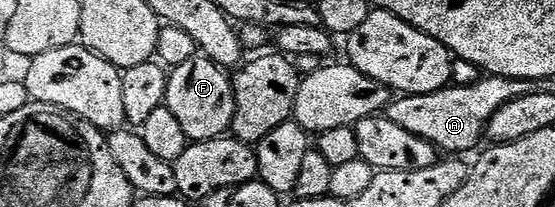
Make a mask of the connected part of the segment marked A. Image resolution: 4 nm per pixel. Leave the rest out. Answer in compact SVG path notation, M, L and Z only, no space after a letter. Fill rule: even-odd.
M487 76L472 87L452 84L433 94L405 94L396 97L387 107L385 116L393 120L393 124L405 128L405 132L413 132L413 136L421 136L421 140L429 140L444 155L463 156L466 150L471 150L479 141L484 141L487 125L500 108L513 100L534 94L536 90L536 83L533 82Z

